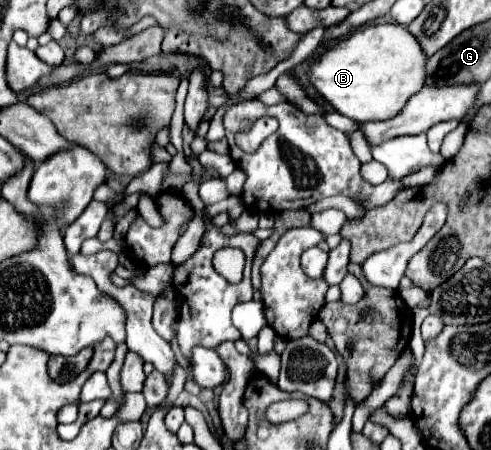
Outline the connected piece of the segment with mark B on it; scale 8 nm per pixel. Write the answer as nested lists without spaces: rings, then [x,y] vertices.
[[[377,23],[325,47],[311,63],[307,75],[317,95],[337,113],[353,121],[381,121],[397,115],[407,99],[425,85],[425,61],[421,45],[405,27]]]

